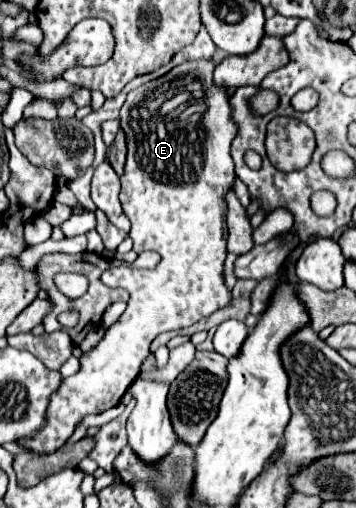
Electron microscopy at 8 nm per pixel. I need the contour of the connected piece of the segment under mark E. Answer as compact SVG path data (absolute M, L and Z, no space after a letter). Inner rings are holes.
M208 60L208 62L184 62L184 64L178 64L174 66L168 74L132 90L120 110L120 124L122 124L122 130L126 132L126 142L128 142L128 158L126 158L126 166L124 166L124 174L122 174L122 190L120 190L120 202L122 202L122 208L124 208L124 214L128 216L128 220L132 222L132 228L130 228L130 238L134 242L134 250L136 252L142 252L142 250L156 250L162 260L160 264L154 268L154 270L137 270L128 266L112 267L110 270L106 270L102 274L102 282L106 282L106 286L112 286L112 288L126 288L130 292L130 300L128 300L128 308L126 312L120 316L120 320L110 326L106 330L106 336L102 338L102 342L88 354L82 354L80 356L80 372L70 376L70 378L64 378L64 382L60 384L60 390L56 390L56 394L52 394L52 402L48 406L48 426L44 432L40 432L40 436L36 438L28 438L28 442L24 442L24 446L32 448L34 452L38 454L52 454L54 450L62 448L64 442L72 436L74 432L74 426L88 414L100 414L112 406L116 406L120 402L120 398L124 396L124 392L128 390L128 386L136 380L138 372L140 372L140 366L142 362L146 360L146 356L150 354L150 344L152 340L160 334L160 332L166 332L166 330L182 330L182 328L188 328L192 326L194 322L198 322L200 318L206 318L210 316L214 310L218 308L224 308L228 302L230 302L230 290L224 286L224 278L222 278L222 270L224 270L224 258L226 258L226 200L224 200L224 194L232 188L232 182L236 178L234 174L234 162L230 158L230 142L232 138L236 136L236 124L230 120L230 104L228 104L228 94L226 94L226 88L220 88L214 84L212 80L212 72L214 72L214 62Z

